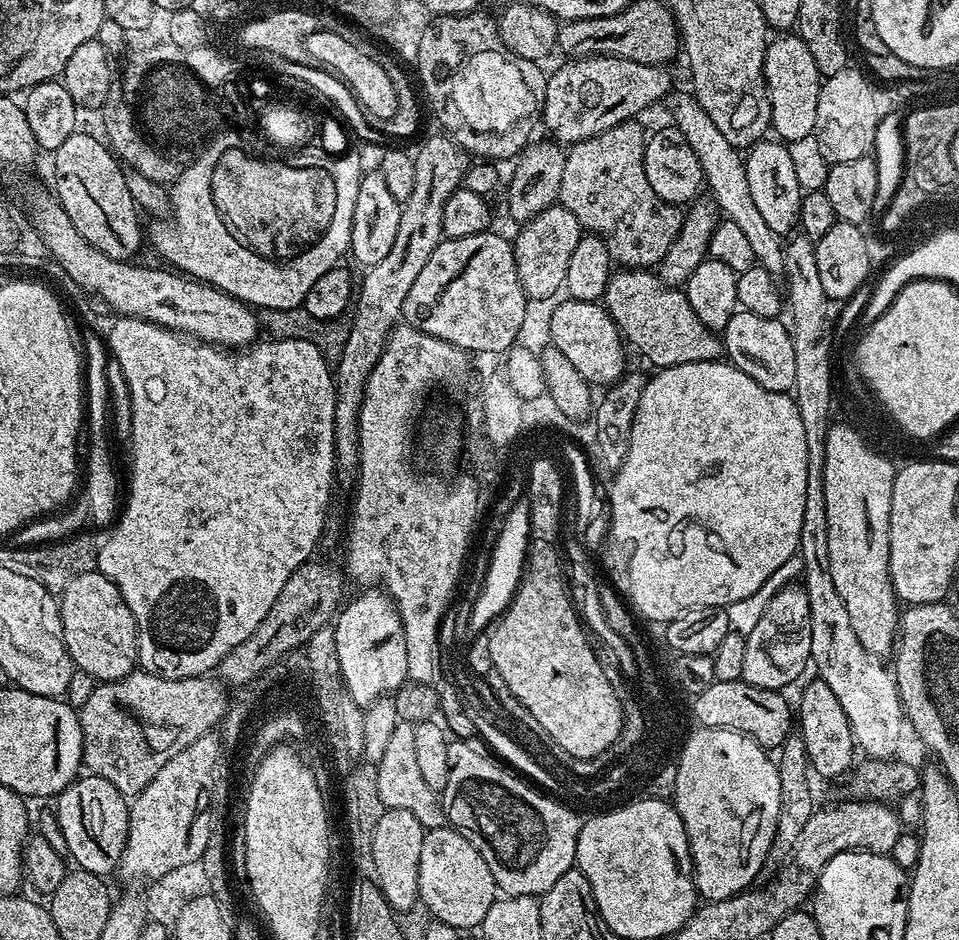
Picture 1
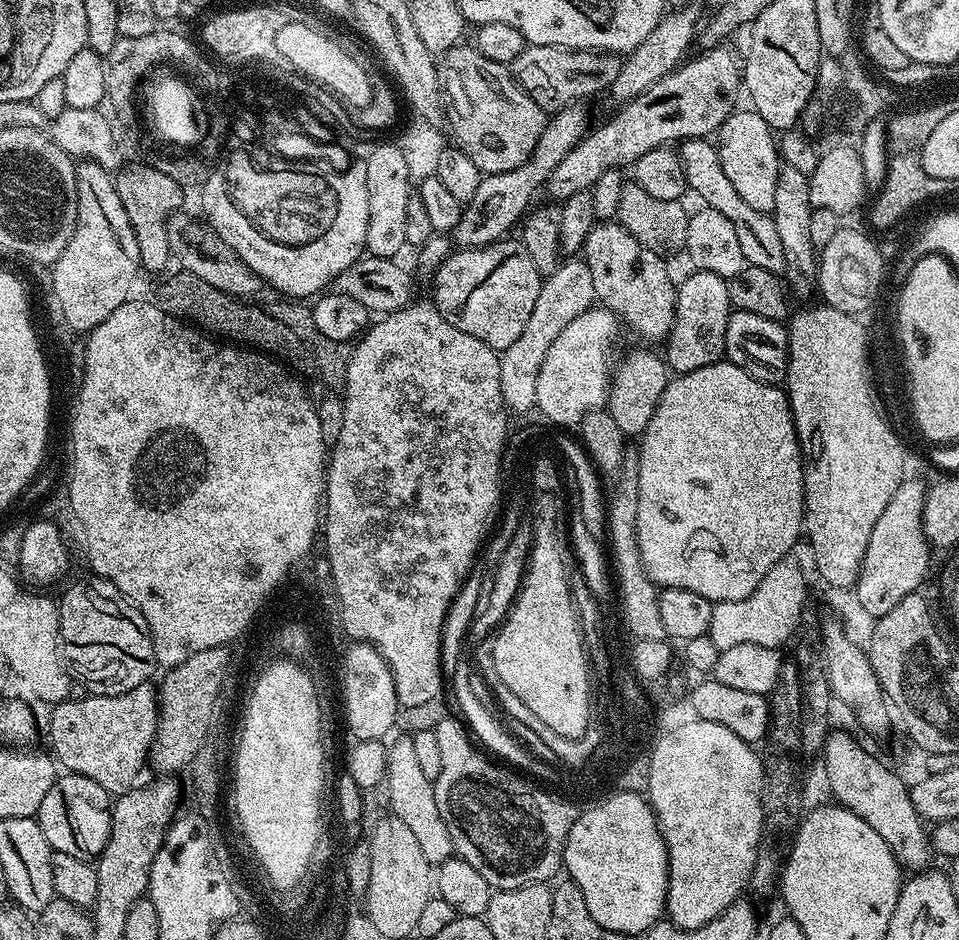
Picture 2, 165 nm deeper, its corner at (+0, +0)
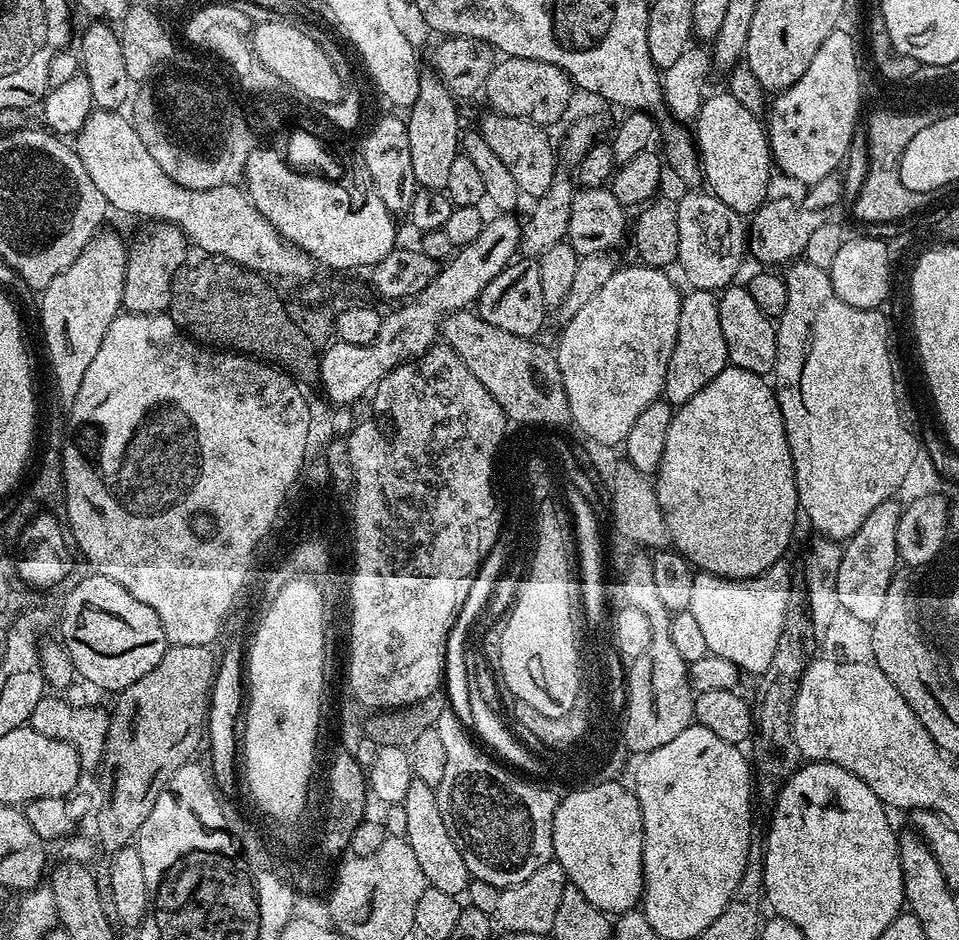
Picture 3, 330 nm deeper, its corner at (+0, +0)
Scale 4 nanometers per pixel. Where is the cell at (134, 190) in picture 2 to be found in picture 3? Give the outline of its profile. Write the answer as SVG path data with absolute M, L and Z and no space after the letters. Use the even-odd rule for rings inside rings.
M152 222L147 227L148 229L137 238L136 245L133 243L128 250L126 282L122 290L122 308L123 311L134 314L167 313L176 271L185 267L189 259L187 256L190 241L179 224Z

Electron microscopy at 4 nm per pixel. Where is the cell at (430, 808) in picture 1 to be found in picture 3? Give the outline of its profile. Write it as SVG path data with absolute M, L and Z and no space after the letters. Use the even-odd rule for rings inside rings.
M413 778L403 805L407 815L407 827L403 837L408 840L415 857L418 858L419 865L422 866L427 887L442 890L443 893L455 897L467 893L470 877L466 858L462 858L462 850L454 846L454 838L450 838L450 830L446 830L446 822L442 822L435 788L426 786L426 782Z

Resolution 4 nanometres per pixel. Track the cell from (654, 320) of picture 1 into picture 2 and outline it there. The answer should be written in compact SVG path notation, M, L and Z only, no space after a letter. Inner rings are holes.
M597 222L586 238L582 259L590 268L594 294L603 307L648 340L663 341L667 337L676 317L677 285L674 280L672 284L669 261L665 257L654 254L654 250L646 250L646 246L620 223Z

